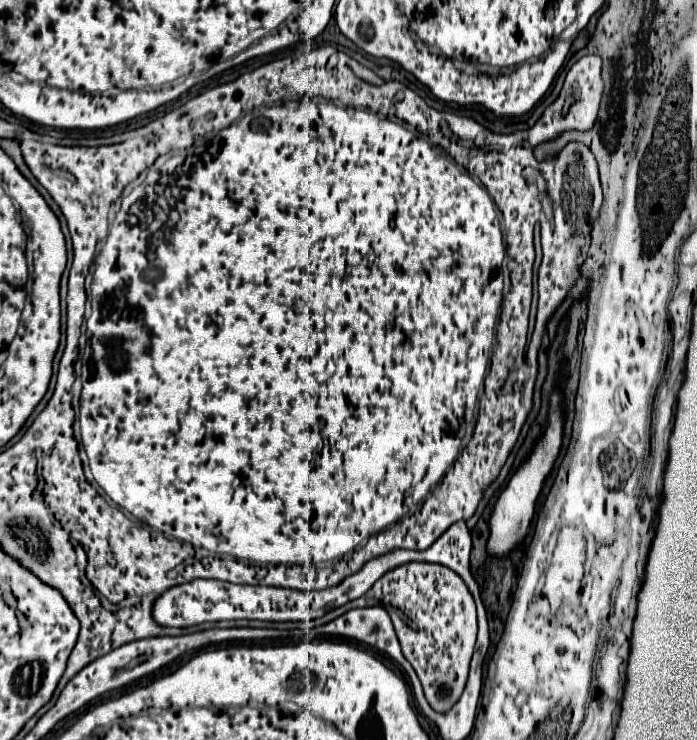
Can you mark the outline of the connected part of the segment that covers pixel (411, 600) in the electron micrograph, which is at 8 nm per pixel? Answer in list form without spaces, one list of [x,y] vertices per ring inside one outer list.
[[[410,562],[384,574],[362,600],[362,606],[382,606],[390,614],[402,654],[416,670],[428,704],[446,714],[466,688],[478,632],[476,604],[464,580],[440,564]]]

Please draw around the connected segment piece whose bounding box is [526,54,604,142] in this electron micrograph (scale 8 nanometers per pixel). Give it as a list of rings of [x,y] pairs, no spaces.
[[[594,54],[592,56],[582,56],[568,70],[560,96],[544,110],[542,118],[526,131],[533,131],[533,134],[534,132],[544,134],[546,140],[542,140],[542,142],[546,142],[557,138],[563,132],[570,130],[570,128],[576,128],[576,130],[592,128],[592,124],[596,120],[600,98],[602,98],[602,90],[604,90],[604,84],[602,84],[602,78],[600,78],[600,66],[602,66],[600,56],[594,56]]]

